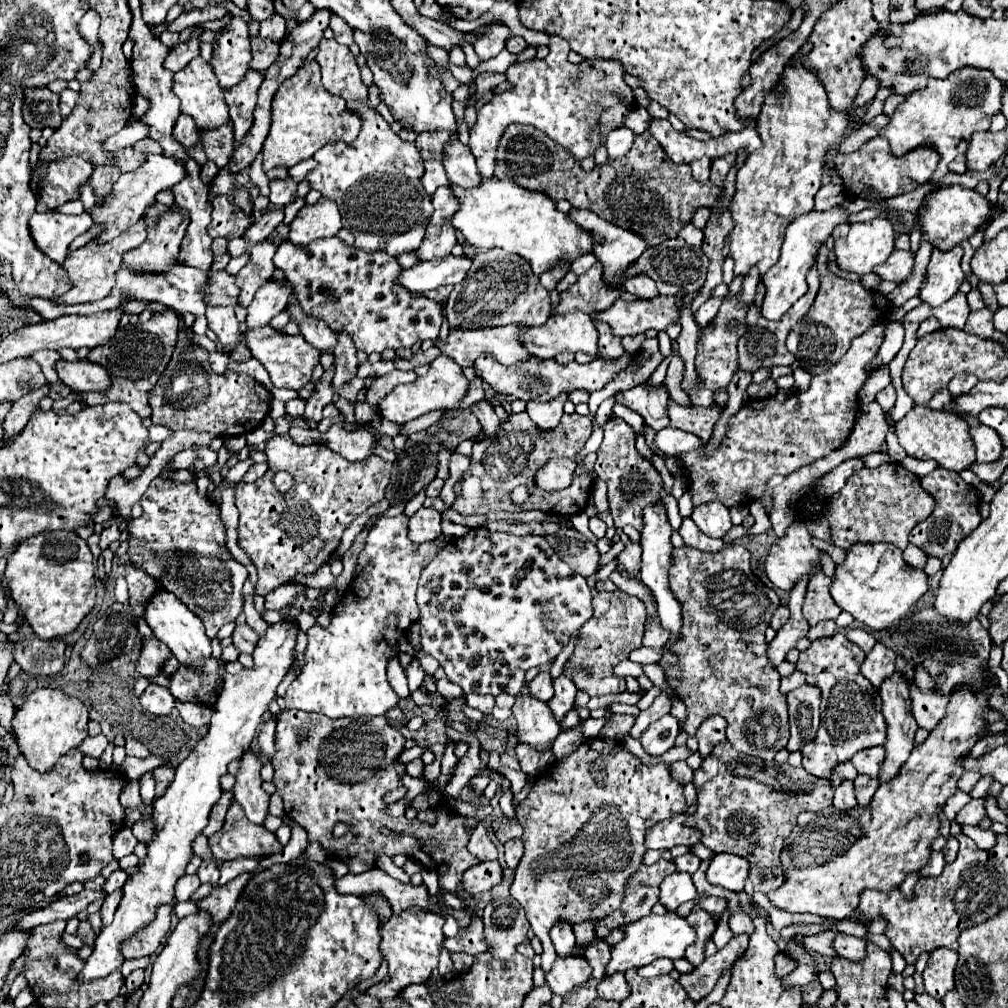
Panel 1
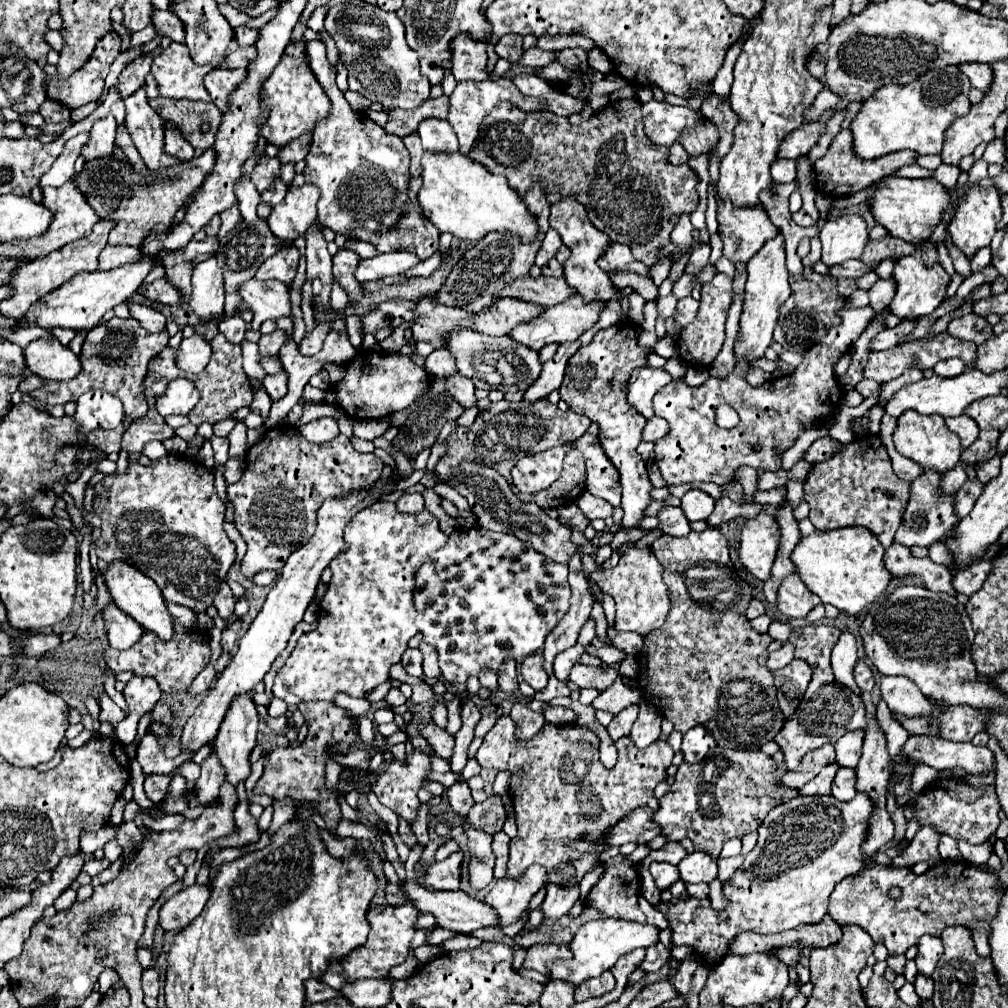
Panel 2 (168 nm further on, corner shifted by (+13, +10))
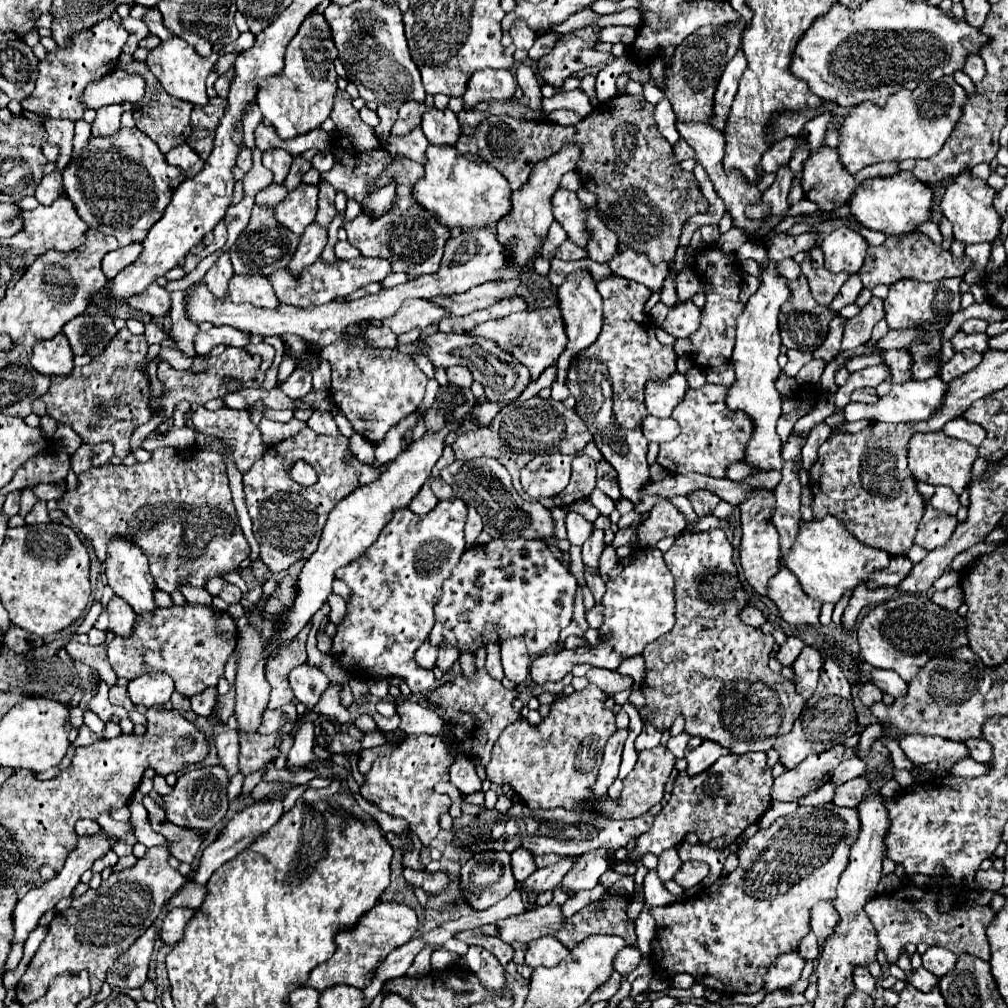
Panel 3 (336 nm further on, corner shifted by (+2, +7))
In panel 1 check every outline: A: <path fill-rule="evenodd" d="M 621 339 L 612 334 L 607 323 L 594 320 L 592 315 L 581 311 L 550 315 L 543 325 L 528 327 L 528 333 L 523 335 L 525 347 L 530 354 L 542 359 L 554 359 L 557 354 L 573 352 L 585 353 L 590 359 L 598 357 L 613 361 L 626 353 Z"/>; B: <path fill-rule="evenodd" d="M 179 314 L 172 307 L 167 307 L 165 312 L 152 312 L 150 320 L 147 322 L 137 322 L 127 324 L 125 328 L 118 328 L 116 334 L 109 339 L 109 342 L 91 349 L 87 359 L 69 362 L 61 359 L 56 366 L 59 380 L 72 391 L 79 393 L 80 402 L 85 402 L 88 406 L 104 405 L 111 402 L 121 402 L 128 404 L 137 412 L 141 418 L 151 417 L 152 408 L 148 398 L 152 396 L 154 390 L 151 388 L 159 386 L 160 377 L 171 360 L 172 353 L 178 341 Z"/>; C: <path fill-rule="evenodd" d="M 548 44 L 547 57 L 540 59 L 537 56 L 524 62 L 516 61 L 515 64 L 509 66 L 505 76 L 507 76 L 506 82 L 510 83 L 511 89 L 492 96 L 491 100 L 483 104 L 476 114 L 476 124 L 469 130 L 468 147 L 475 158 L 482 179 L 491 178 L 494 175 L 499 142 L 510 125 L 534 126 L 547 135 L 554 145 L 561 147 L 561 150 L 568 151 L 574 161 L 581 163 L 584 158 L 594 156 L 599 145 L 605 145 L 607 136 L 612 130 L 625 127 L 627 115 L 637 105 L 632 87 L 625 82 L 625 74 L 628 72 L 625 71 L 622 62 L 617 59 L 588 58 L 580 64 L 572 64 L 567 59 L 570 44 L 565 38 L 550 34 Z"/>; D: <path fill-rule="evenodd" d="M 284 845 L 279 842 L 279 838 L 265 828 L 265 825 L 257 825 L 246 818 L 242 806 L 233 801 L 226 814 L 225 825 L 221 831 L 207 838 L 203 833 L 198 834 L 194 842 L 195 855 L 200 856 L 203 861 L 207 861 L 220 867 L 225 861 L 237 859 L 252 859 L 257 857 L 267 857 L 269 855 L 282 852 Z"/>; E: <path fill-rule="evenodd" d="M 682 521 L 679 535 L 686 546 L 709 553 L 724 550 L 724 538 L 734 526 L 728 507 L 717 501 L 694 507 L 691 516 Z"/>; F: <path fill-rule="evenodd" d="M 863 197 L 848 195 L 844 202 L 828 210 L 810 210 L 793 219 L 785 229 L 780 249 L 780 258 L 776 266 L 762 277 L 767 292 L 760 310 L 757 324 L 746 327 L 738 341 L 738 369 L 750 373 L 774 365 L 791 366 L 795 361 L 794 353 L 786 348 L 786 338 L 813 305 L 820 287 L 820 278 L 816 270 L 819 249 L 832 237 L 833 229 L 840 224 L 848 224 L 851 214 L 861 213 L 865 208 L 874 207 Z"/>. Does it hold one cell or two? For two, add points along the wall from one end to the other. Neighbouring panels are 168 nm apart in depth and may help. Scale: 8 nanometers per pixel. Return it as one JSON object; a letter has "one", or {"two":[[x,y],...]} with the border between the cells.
{"A":{"two":[[594,320],[593,324],[598,332],[598,356]]},"B":{"two":[[86,359],[99,364],[106,370],[110,377],[110,385],[102,392],[79,393]]},"C":"one","D":{"two":[[208,838],[207,843],[212,853],[224,861]]},"E":{"two":[[690,516],[702,533],[723,539]]},"F":{"two":[[814,268],[806,274],[807,289],[780,318],[772,320],[761,317]]}}

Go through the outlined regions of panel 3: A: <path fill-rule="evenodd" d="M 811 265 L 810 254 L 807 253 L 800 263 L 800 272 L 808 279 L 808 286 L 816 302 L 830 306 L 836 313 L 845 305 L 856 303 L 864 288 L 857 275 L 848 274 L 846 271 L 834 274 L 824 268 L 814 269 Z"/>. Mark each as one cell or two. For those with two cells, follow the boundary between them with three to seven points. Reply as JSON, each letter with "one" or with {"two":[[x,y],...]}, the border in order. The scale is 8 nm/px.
{"A":{"two":[[853,275],[840,287],[837,294],[830,301],[830,305]]}}

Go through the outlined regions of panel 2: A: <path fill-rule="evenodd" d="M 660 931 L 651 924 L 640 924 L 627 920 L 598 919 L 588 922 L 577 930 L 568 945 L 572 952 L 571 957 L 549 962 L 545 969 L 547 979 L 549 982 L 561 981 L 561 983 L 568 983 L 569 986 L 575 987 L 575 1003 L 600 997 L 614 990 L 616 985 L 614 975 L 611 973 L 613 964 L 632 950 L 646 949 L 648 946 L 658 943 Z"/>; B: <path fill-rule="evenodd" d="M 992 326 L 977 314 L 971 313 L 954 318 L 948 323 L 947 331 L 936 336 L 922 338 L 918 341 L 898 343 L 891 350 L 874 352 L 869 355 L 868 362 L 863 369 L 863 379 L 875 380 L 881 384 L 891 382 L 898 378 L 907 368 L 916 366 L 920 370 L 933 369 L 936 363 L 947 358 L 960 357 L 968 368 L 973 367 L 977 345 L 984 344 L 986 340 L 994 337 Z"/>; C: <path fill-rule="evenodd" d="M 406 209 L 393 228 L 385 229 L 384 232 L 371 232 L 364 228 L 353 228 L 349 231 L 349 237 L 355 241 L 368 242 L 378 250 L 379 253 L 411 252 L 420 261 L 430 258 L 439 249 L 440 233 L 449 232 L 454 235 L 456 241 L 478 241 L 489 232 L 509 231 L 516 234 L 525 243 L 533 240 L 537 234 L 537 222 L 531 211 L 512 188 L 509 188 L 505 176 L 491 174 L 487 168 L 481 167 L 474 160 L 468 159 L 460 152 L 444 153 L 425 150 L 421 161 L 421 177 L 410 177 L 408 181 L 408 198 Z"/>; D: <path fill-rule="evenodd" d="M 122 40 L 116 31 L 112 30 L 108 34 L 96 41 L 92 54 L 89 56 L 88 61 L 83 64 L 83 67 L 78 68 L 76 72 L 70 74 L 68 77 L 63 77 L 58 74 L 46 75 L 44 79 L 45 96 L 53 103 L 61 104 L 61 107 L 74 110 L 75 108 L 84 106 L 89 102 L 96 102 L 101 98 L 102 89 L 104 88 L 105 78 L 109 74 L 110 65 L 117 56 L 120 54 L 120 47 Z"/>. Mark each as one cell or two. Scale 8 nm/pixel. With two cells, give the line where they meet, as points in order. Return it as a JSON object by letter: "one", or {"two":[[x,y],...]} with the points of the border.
{"A":{"two":[[610,971],[603,971],[575,987]]},"B":{"two":[[947,330],[953,337],[973,342],[976,345]]},"C":{"two":[[421,177],[420,186],[416,193],[420,211],[440,232]]},"D":"one"}

